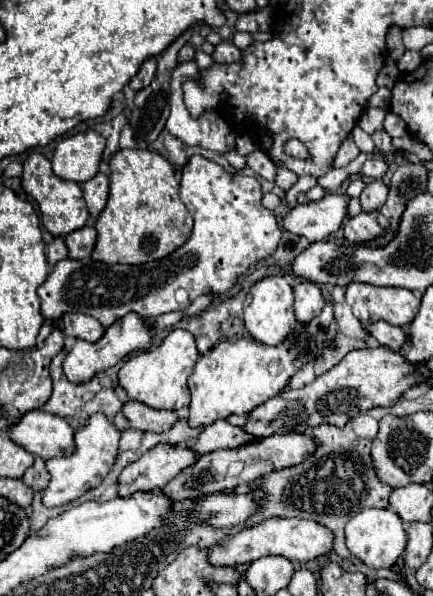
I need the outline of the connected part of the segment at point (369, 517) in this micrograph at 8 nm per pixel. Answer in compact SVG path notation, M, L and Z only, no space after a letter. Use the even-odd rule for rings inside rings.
M366 508L348 520L346 528L346 548L352 556L362 560L368 568L390 568L406 546L406 532L400 516L390 508Z

